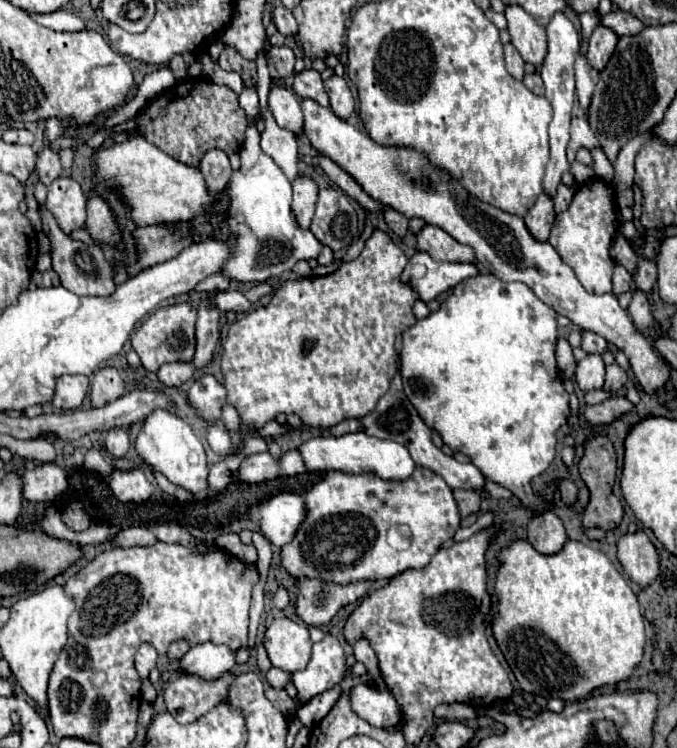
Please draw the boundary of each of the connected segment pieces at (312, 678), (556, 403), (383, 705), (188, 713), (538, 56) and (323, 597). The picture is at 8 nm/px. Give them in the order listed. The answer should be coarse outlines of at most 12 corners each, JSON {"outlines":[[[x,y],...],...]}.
{"outlines":[[[335,636],[313,646],[305,670],[291,674],[295,704],[337,686],[345,654]],[[493,274],[403,332],[405,396],[523,508],[567,422],[557,312]],[[351,688],[353,710],[375,728],[399,724],[389,690]],[[179,670],[165,688],[165,706],[191,724],[225,702],[233,672],[215,680]],[[519,4],[505,8],[511,44],[525,62],[541,66],[545,28]],[[295,580],[295,614],[307,626],[325,626],[357,602],[373,580],[327,584]]]}

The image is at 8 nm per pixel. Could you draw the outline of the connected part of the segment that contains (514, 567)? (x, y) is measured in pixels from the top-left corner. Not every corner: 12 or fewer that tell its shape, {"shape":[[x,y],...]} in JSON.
{"shape":[[577,540],[499,554],[493,636],[565,702],[643,660],[637,596]]}

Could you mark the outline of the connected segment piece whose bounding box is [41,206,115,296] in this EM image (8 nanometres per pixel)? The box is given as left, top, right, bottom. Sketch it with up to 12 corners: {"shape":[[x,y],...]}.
{"shape":[[41,206],[61,286],[79,296],[111,294],[113,270],[97,244],[59,230]]}

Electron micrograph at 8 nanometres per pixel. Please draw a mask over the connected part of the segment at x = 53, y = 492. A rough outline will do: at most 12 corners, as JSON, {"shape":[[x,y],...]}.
{"shape":[[57,464],[23,472],[23,496],[51,502],[67,490]]}

